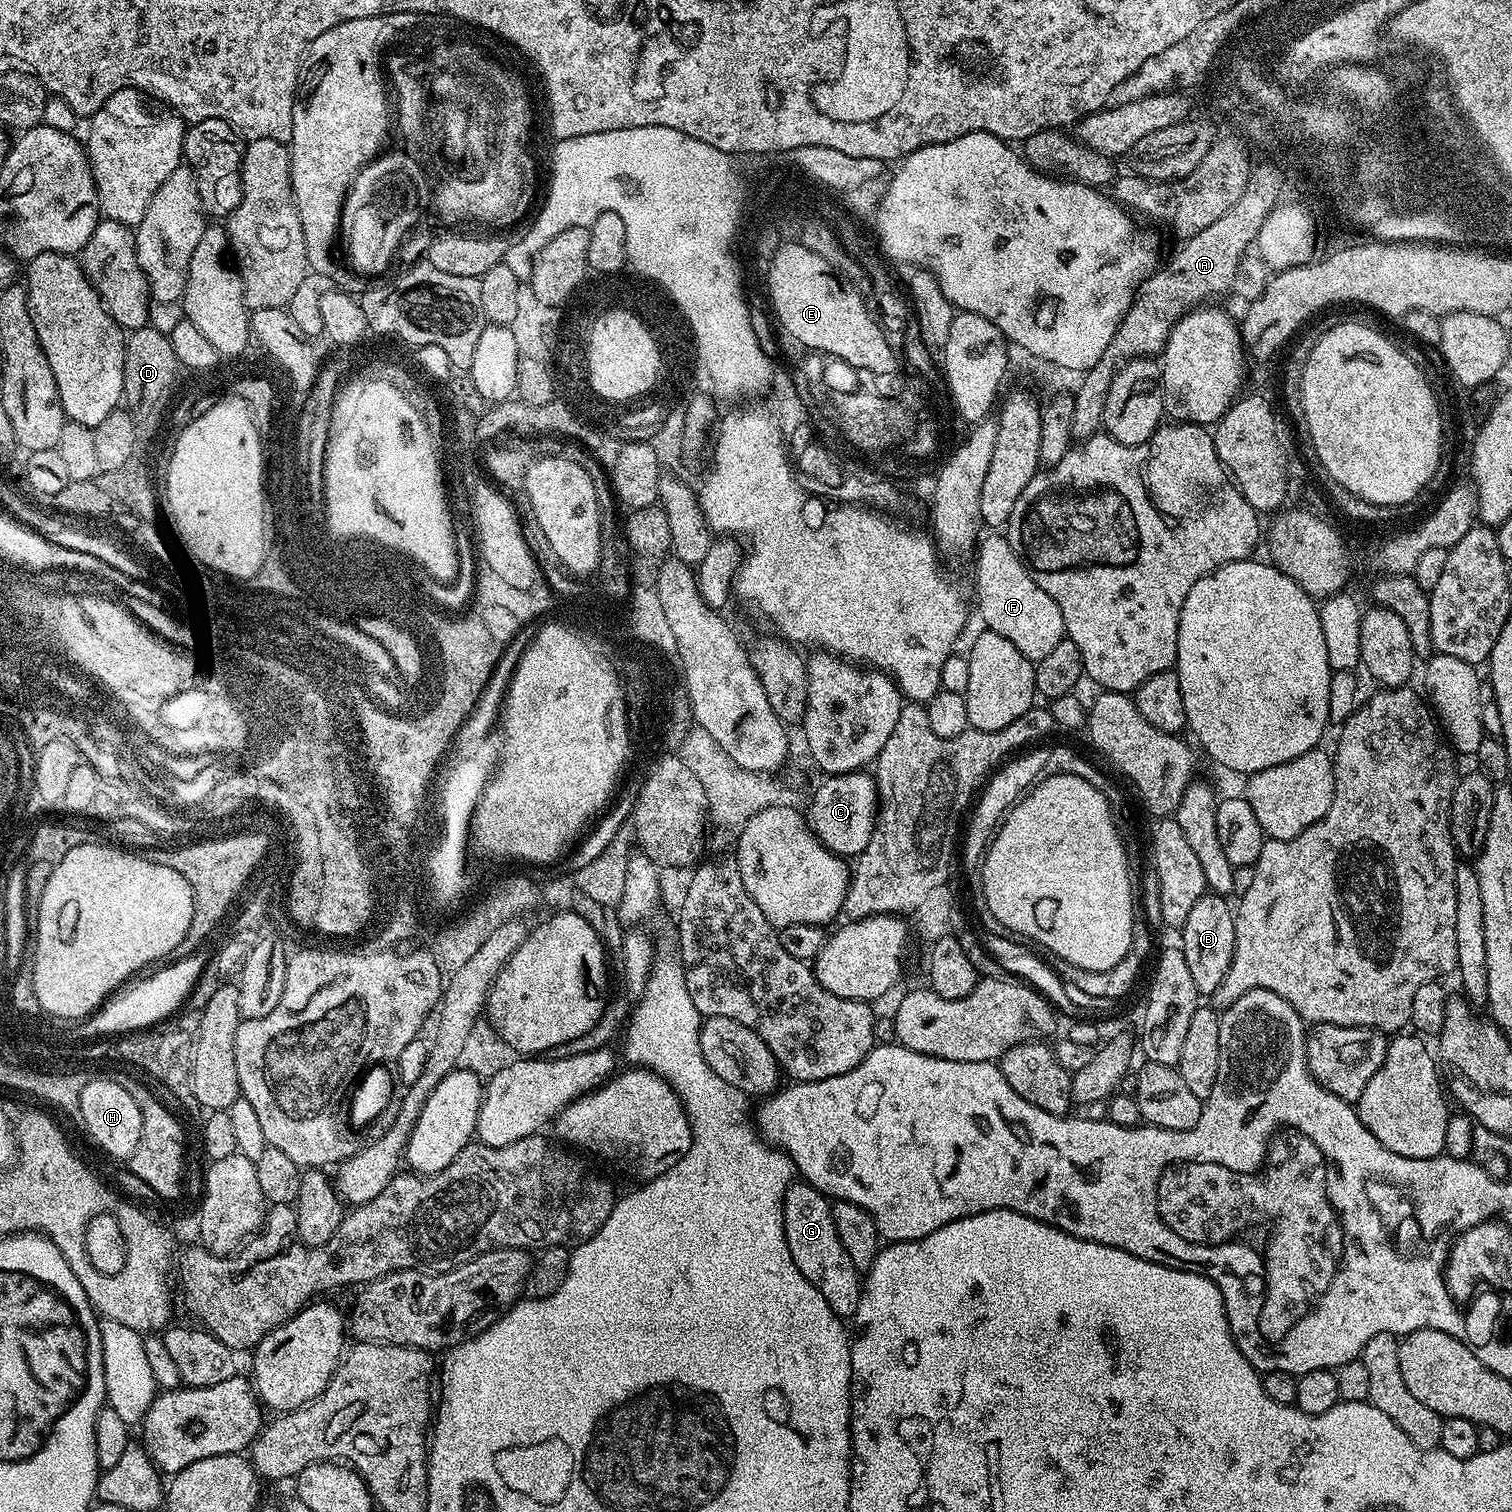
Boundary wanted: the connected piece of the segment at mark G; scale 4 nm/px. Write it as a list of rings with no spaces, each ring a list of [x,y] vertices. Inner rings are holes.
[[[810,1183],[789,1184],[782,1206],[786,1246],[790,1246],[790,1258],[794,1258],[794,1266],[798,1266],[798,1270],[802,1270],[804,1277],[816,1287],[818,1294],[826,1298],[830,1310],[834,1310],[834,1314],[841,1318],[852,1318],[858,1310],[862,1276],[842,1246],[838,1230],[834,1230],[832,1205],[833,1201]]]

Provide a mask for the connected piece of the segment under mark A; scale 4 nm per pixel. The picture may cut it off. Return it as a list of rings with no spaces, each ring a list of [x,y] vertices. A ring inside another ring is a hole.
[[[1256,170],[1248,178],[1247,189],[1222,218],[1185,239],[1168,264],[1166,262],[1145,280],[1102,358],[1081,377],[1082,382],[1078,390],[1075,389],[1074,415],[1070,422],[1073,441],[1089,440],[1101,431],[1106,394],[1121,365],[1140,356],[1152,358],[1161,355],[1177,321],[1196,307],[1215,301],[1212,299],[1224,295],[1231,288],[1248,246],[1255,243],[1264,221],[1278,205],[1276,195],[1280,189],[1281,174]]]

